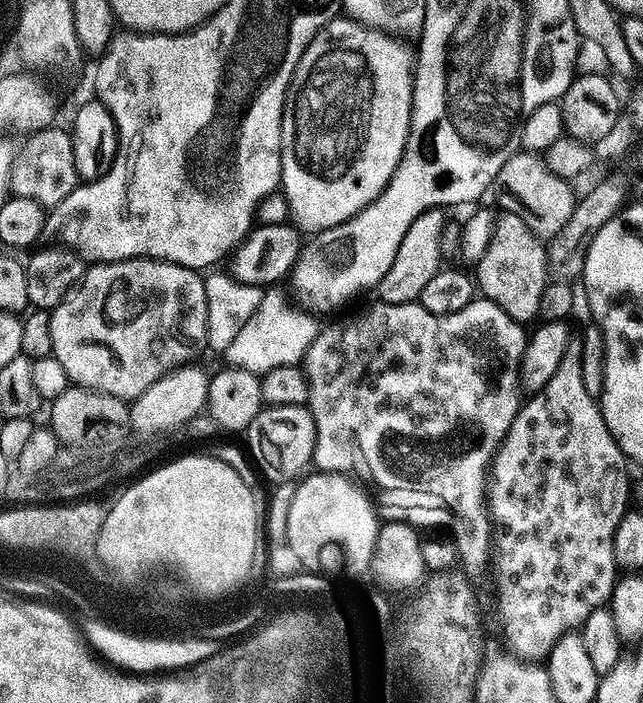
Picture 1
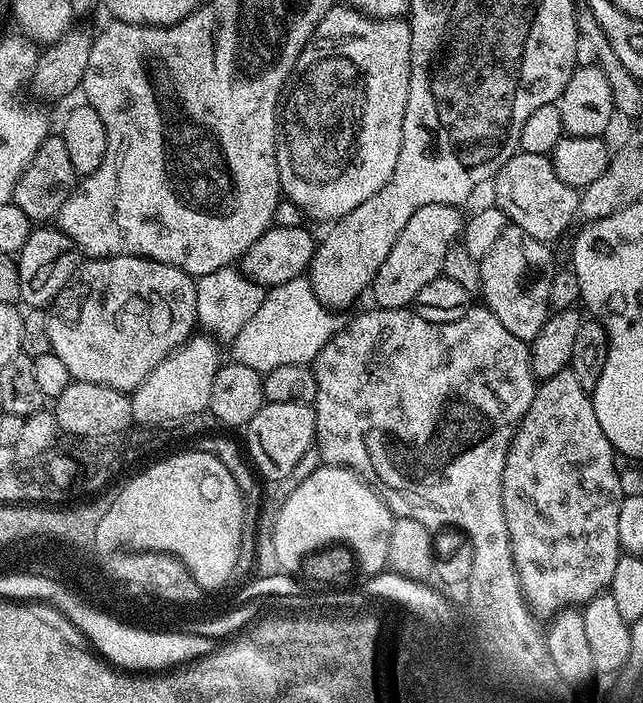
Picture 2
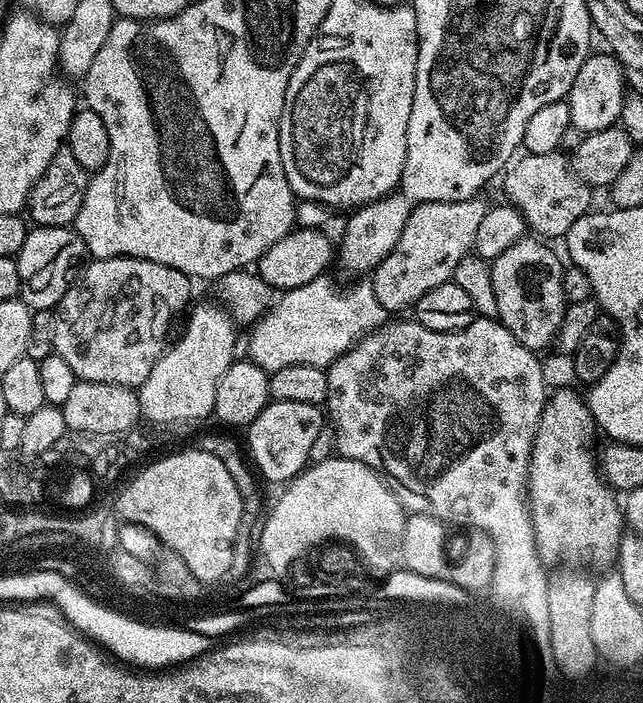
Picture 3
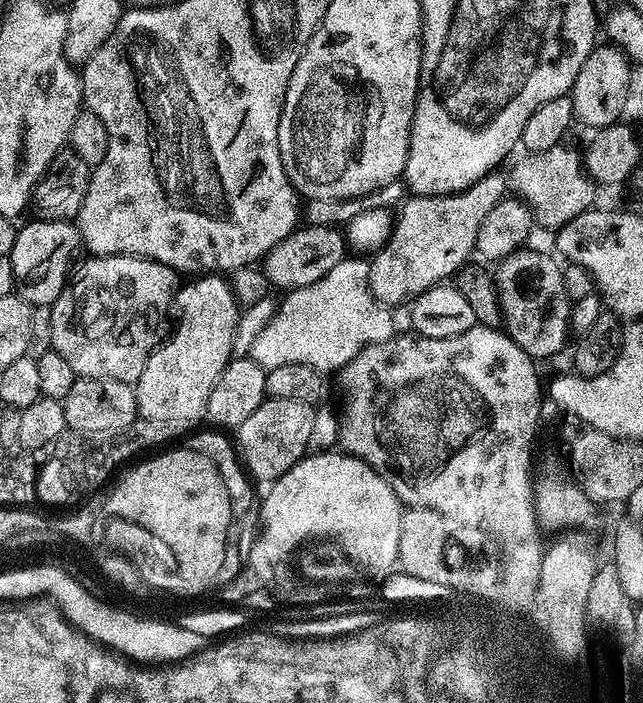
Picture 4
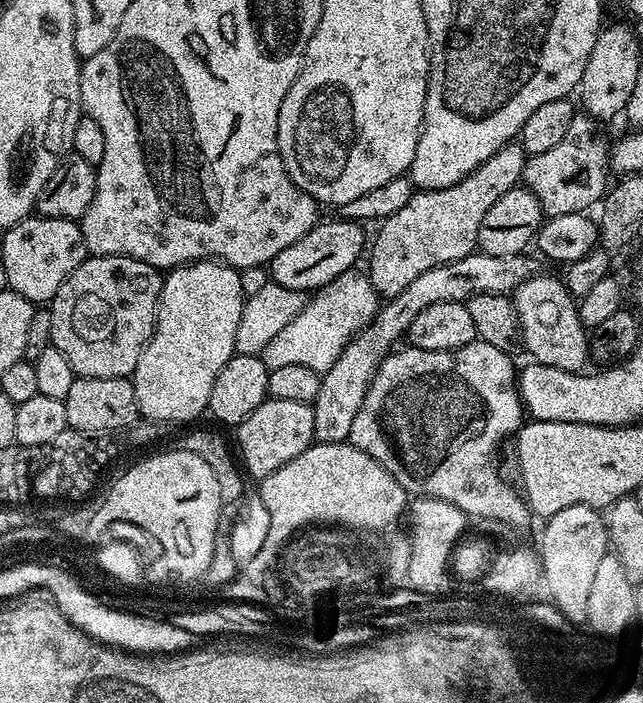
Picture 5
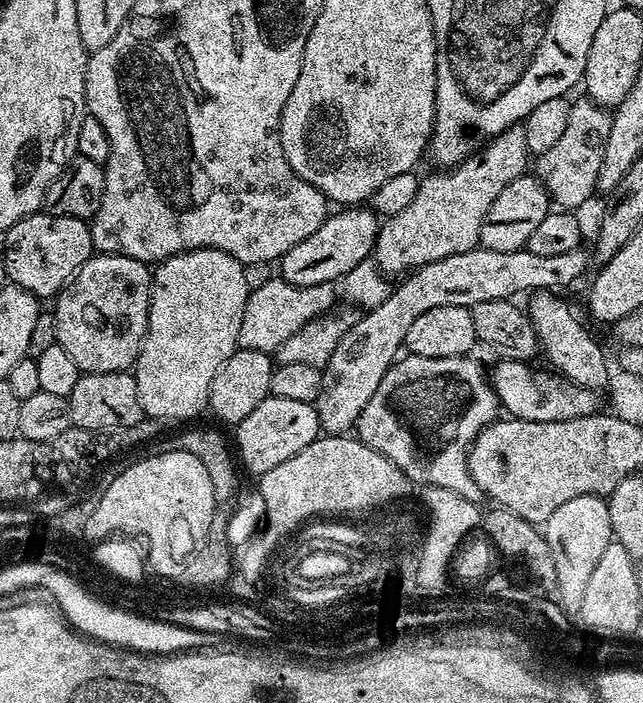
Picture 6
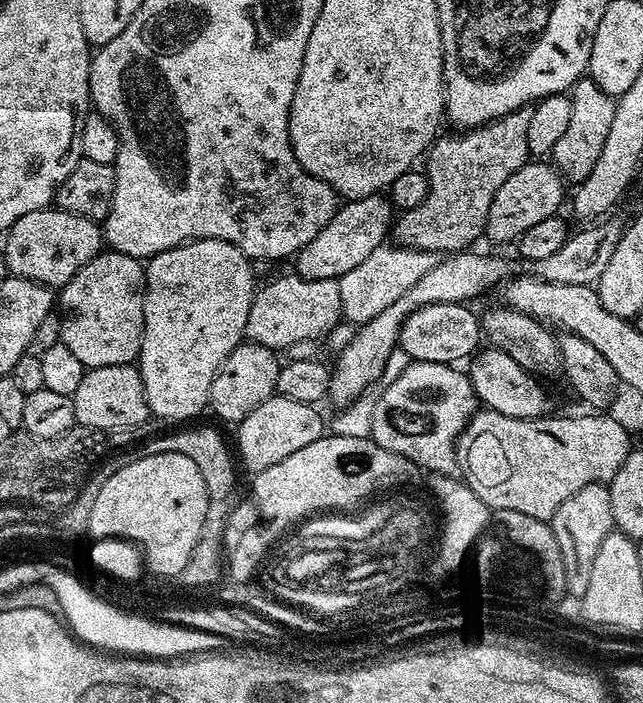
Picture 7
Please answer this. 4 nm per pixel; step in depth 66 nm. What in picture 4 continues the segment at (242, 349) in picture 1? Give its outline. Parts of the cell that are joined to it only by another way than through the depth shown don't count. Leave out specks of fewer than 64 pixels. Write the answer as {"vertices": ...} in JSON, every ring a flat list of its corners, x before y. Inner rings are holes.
{"vertices":[[346,256,342,262,338,262,337,266,334,266,333,270,330,270,329,274,324,275,318,280,318,282,311,283,310,286,291,289,285,296,287,296,284,302,279,303,277,312,273,317,271,323,269,323,260,336,256,338,256,342,253,344,250,358,255,361,256,364,265,368,265,371,273,369,279,366,286,366,287,363,301,363,302,365,308,365,314,367,319,372,325,374,331,374,342,367,345,369,350,363,353,363,357,356,361,354,364,348,370,344,380,344,382,341,391,340,396,334,394,329,394,318,391,314,393,312,387,305,381,303,380,300,374,298,373,291,370,290,369,284,369,266,370,262,360,256]]}

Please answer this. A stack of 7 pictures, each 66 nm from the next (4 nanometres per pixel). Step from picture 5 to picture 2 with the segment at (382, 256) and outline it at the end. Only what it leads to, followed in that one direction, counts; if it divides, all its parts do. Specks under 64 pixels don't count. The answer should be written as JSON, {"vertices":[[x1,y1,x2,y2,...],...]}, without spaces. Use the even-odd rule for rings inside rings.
{"vertices":[[431,204,422,206,422,210,414,210,410,222,402,226,402,234,390,246,390,254,386,254,386,262,378,270,378,274,370,285,370,296,382,308,407,308,413,303,422,290,422,286,434,282,444,271,446,254,450,246,461,239,465,217,460,217,461,209,454,204]]}

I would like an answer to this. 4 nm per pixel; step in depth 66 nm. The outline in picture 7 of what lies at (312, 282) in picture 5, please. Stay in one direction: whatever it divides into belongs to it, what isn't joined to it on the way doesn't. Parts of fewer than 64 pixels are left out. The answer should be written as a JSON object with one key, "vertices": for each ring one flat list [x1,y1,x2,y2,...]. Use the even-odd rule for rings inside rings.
{"vertices":[[377,194,341,203,337,207,336,216,330,218,328,225,318,230,318,235,310,238,310,242,306,242,306,246,296,253,295,275,304,280,339,280,348,270,361,265,374,250,389,239,393,224,394,209,387,195]]}

